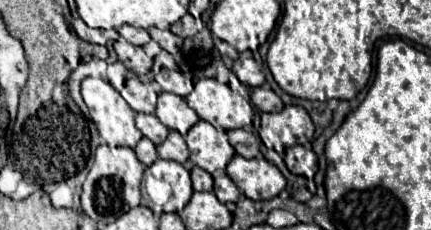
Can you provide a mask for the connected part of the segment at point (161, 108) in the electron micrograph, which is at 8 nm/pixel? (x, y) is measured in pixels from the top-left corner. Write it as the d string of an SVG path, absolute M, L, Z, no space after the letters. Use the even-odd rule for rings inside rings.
M160 93L156 105L156 117L168 127L176 129L180 135L186 135L188 129L200 119L194 109L188 107L186 99L174 93Z

